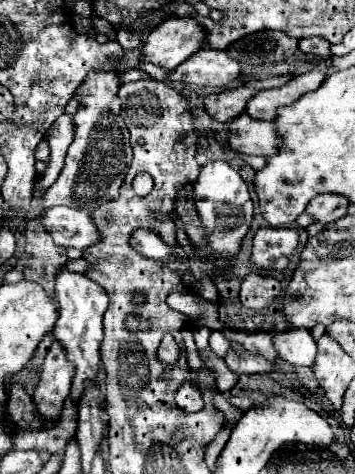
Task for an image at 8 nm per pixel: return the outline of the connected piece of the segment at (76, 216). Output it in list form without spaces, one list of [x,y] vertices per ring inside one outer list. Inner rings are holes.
[[[50,207],[42,213],[42,227],[46,227],[54,243],[62,247],[86,249],[100,239],[92,219],[82,209]]]

